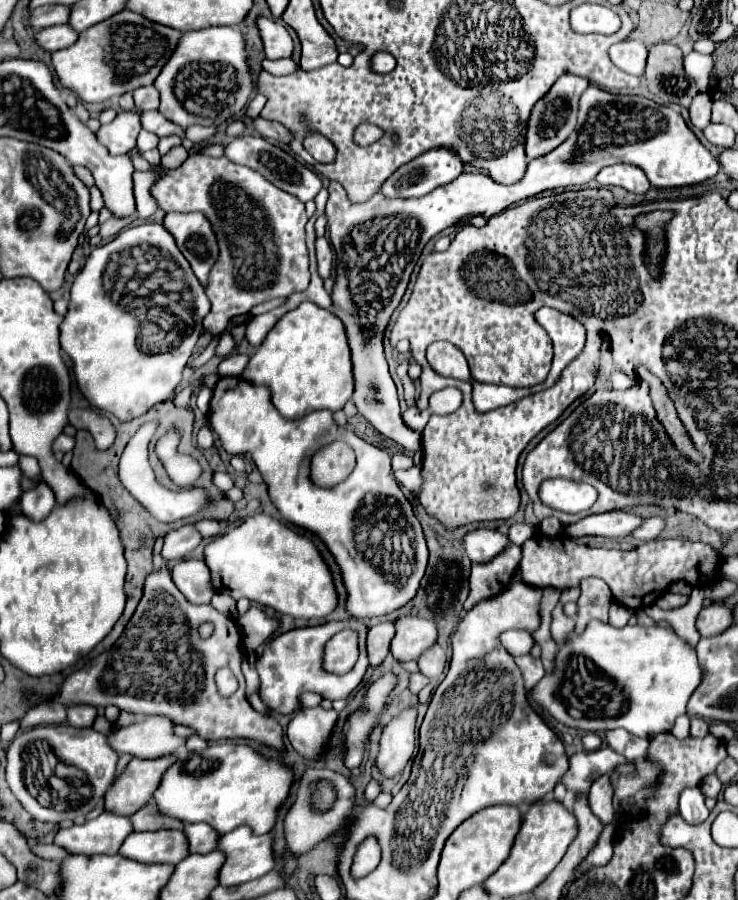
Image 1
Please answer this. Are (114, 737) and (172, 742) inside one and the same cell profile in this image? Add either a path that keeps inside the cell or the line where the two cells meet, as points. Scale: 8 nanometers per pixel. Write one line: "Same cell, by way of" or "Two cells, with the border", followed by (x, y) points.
Same cell, by way of (143, 739)

